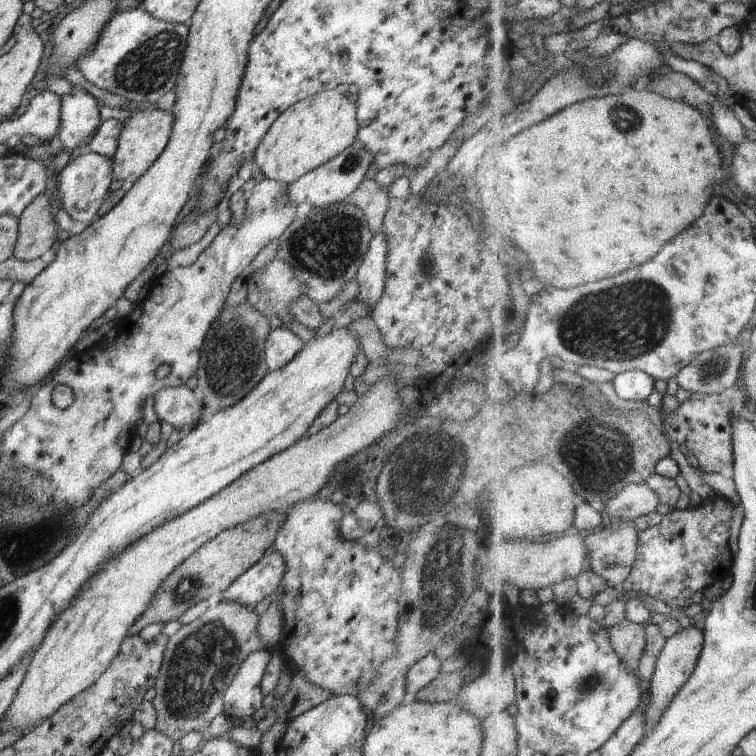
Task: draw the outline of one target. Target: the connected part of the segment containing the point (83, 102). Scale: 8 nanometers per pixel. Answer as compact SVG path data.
M73 86L69 94L60 96L60 128L58 138L68 151L82 146L96 134L101 124L98 100L80 86Z

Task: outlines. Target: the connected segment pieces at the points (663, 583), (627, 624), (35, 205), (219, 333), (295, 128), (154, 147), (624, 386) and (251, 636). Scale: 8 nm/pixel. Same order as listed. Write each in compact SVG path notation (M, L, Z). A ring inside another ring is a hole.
M716 494L706 502L696 501L695 505L687 509L672 509L660 524L641 531L638 562L620 588L651 595L668 604L673 610L692 606L692 595L695 592L712 588L716 582L733 575L736 557L730 551L730 524L735 514L734 507L728 498Z
M628 618L610 629L614 648L640 677L642 658L645 657L649 645L647 625L632 622Z
M46 194L36 196L19 216L18 238L13 250L13 257L19 261L33 261L42 258L53 246L57 246L55 209Z
M248 300L236 308L224 304L222 314L212 322L199 351L197 391L206 410L213 414L240 402L269 372L264 360L265 342L270 334L270 320Z
M326 89L295 102L290 108L286 108L278 118L270 125L268 132L262 138L262 142L255 150L256 168L260 168L266 179L276 180L282 184L290 185L307 172L326 164L329 160L342 154L354 141L357 141L359 122L357 119L358 104L353 104L337 89Z
M162 109L132 110L131 116L121 122L116 154L111 159L115 180L135 183L156 162L170 140L172 122L174 118L170 112Z
M632 370L616 375L613 386L617 396L624 400L648 402L656 390L656 380L646 371Z
M212 601L208 610L198 620L182 628L167 639L162 666L160 667L152 700L152 706L156 710L155 729L173 740L180 740L190 732L202 732L207 734L210 722L223 714L224 691L232 684L234 676L238 672L242 662L252 652L265 648L264 642L258 636L259 614L252 607L242 606L238 602Z

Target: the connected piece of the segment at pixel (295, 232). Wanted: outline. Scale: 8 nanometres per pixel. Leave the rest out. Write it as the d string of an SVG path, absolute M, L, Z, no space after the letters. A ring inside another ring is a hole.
M347 202L335 203L296 217L278 239L276 258L292 268L298 282L304 284L304 295L319 305L339 296L343 286L355 280L372 237L360 208Z

